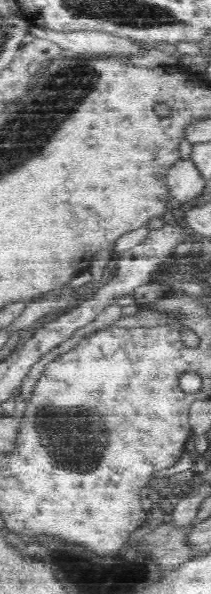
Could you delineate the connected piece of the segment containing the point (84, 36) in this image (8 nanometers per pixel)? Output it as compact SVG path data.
M29 26L29 32L38 38L46 38L55 42L69 55L93 54L102 57L142 56L148 54L144 46L126 37L116 36L99 30L76 30L76 32L60 34L54 30L46 30L40 26Z

